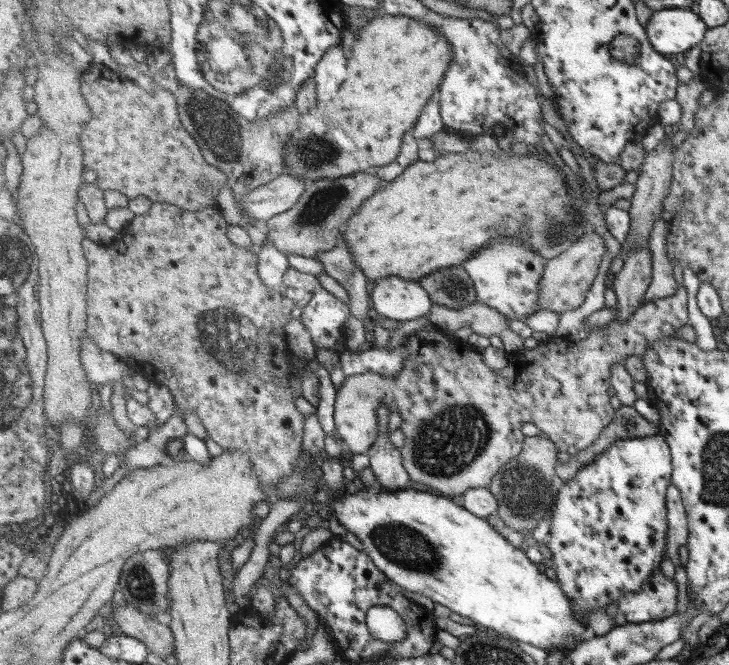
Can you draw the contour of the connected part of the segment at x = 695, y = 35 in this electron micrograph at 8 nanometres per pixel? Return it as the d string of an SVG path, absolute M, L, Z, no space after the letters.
M665 9L653 12L646 29L651 43L661 54L681 58L691 48L701 46L710 28L696 9Z

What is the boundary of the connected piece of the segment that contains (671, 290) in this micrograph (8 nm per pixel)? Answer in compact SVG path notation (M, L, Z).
M659 218L655 222L655 228L651 232L650 250L652 253L653 262L653 282L649 286L649 290L643 304L649 301L656 301L665 297L677 294L680 289L677 284L677 278L673 274L673 264L670 258L670 253L667 245L667 238L669 236L669 225L663 218Z

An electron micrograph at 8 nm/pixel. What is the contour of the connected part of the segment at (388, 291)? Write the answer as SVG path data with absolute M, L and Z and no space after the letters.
M390 276L378 281L372 288L372 307L383 317L398 322L417 320L434 308L430 294L420 281L401 276Z

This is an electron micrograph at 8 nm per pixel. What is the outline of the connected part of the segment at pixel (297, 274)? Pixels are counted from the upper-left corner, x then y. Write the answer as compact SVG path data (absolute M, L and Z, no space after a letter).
M288 268L285 271L284 284L291 284L291 286L299 286L305 288L311 294L311 300L305 308L301 308L297 315L299 319L305 324L305 328L311 332L313 342L317 348L327 348L327 350L334 350L339 354L345 351L346 345L346 327L345 324L350 320L352 310L345 302L341 302L333 293L327 292L321 281L314 274L307 274L303 271L295 270L295 268Z

